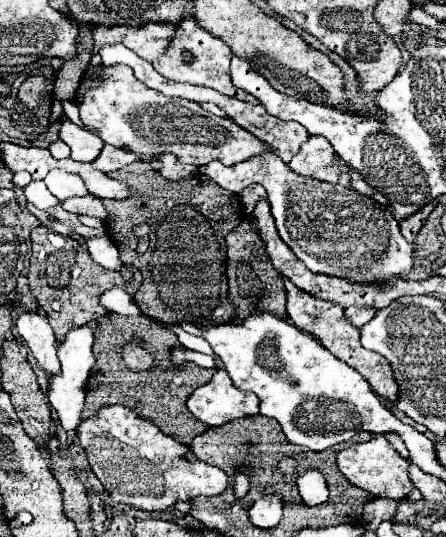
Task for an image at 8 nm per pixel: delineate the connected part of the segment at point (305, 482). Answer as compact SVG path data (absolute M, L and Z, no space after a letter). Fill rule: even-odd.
M310 469L296 479L296 487L300 491L300 497L306 505L318 505L328 499L328 487L326 481L317 469Z

